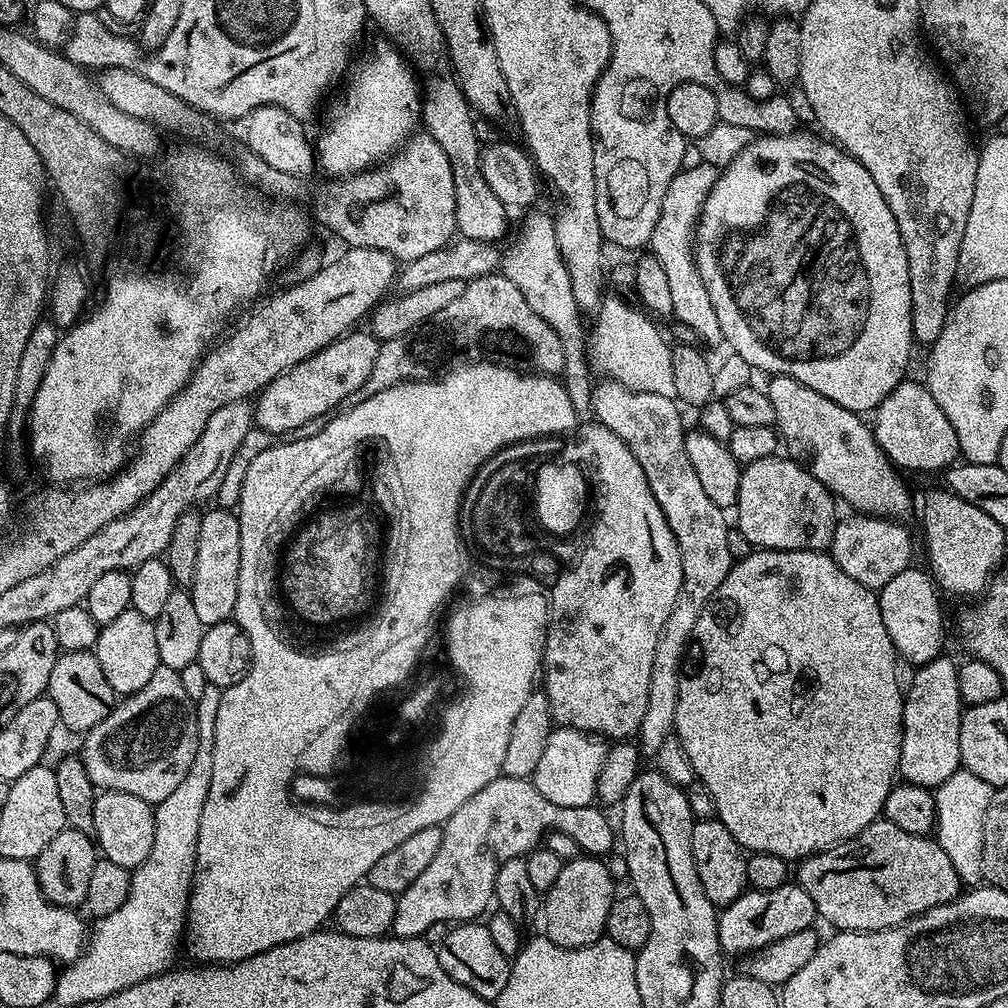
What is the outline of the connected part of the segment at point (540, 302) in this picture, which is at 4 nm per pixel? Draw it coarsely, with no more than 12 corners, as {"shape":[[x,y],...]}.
{"shape":[[523,216],[501,275],[562,342],[577,421],[592,415],[588,334],[555,217]]}

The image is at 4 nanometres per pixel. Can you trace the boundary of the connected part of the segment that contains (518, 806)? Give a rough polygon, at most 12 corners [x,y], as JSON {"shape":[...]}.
{"shape":[[502,774],[443,824],[391,935],[489,911],[502,862],[551,831],[603,857],[603,807],[554,806]]}

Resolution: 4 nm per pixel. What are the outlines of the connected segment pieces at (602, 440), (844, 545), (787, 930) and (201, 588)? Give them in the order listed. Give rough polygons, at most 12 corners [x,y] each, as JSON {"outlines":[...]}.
{"outlines":[[[577,427],[600,520],[550,588],[542,691],[612,742],[646,718],[682,558],[630,446]],[[882,516],[837,519],[830,555],[879,590],[913,563],[908,532]],[[799,883],[746,890],[719,913],[720,947],[743,957],[813,927]],[[239,515],[200,516],[190,589],[205,626],[232,619]]]}

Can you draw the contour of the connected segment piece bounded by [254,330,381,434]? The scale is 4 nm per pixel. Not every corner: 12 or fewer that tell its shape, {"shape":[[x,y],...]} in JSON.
{"shape":[[344,333],[270,381],[255,427],[292,432],[370,378],[381,341]]}

